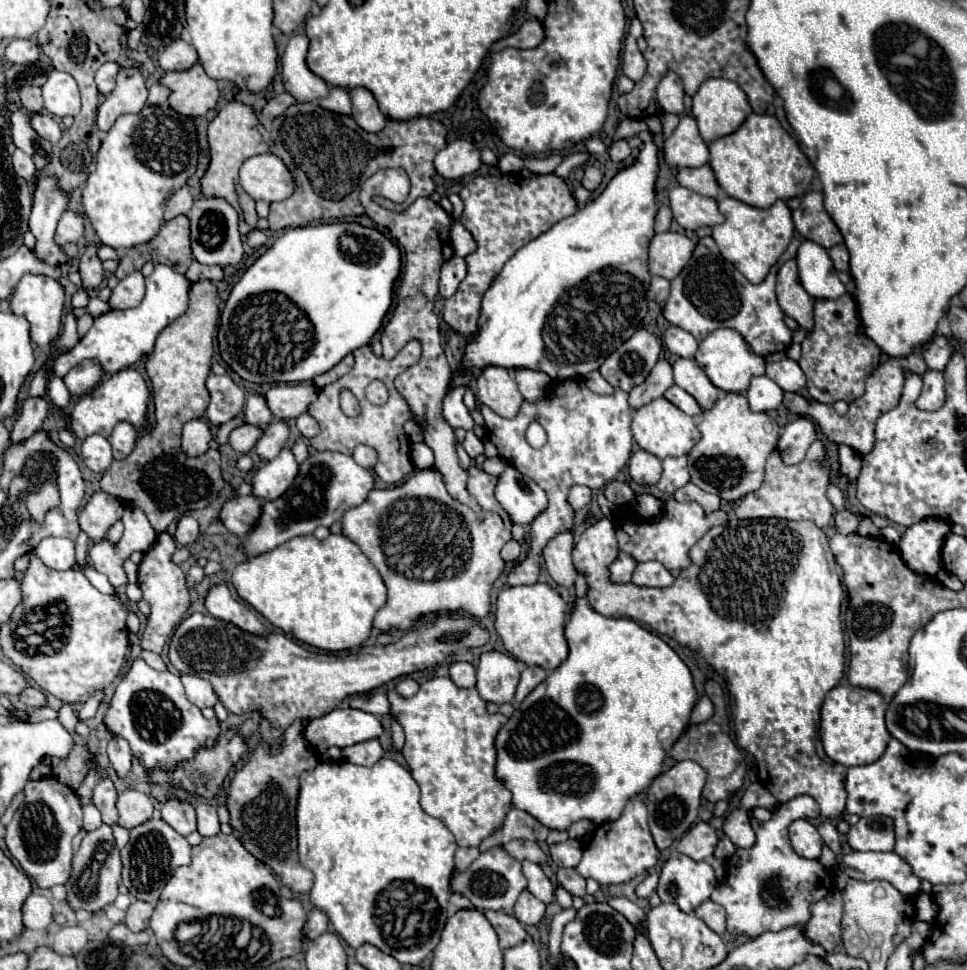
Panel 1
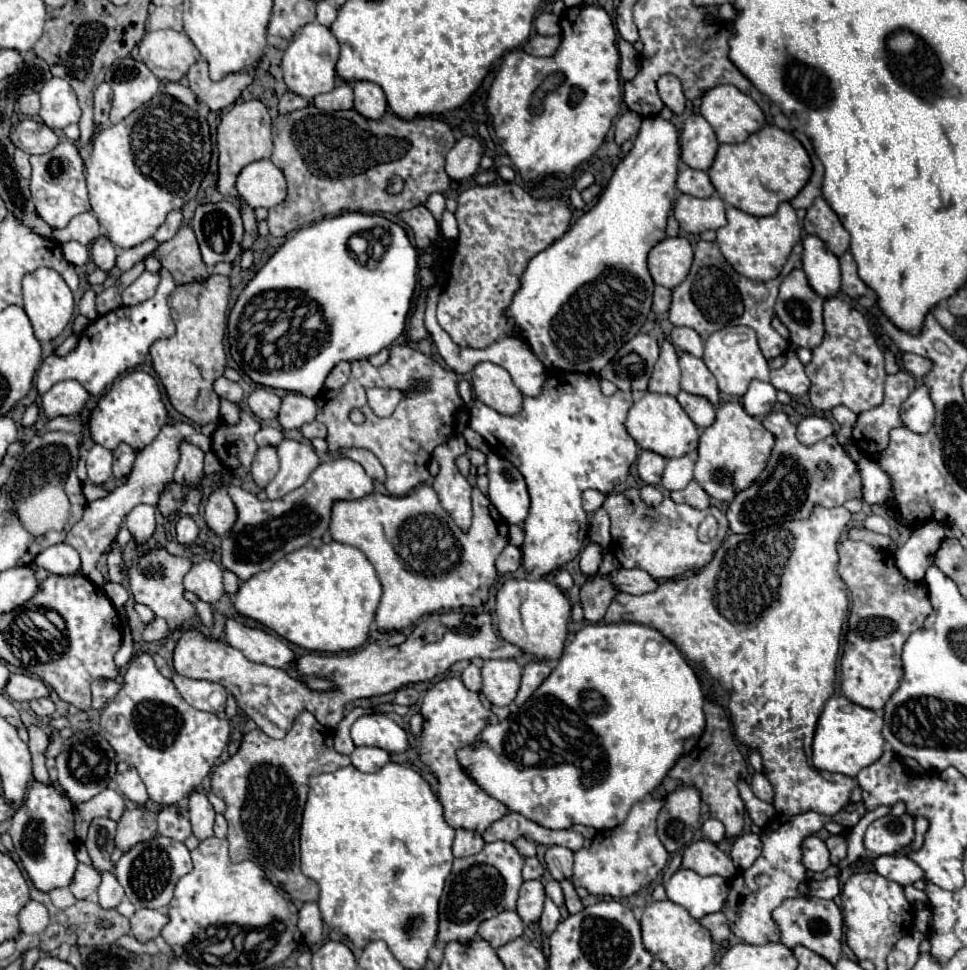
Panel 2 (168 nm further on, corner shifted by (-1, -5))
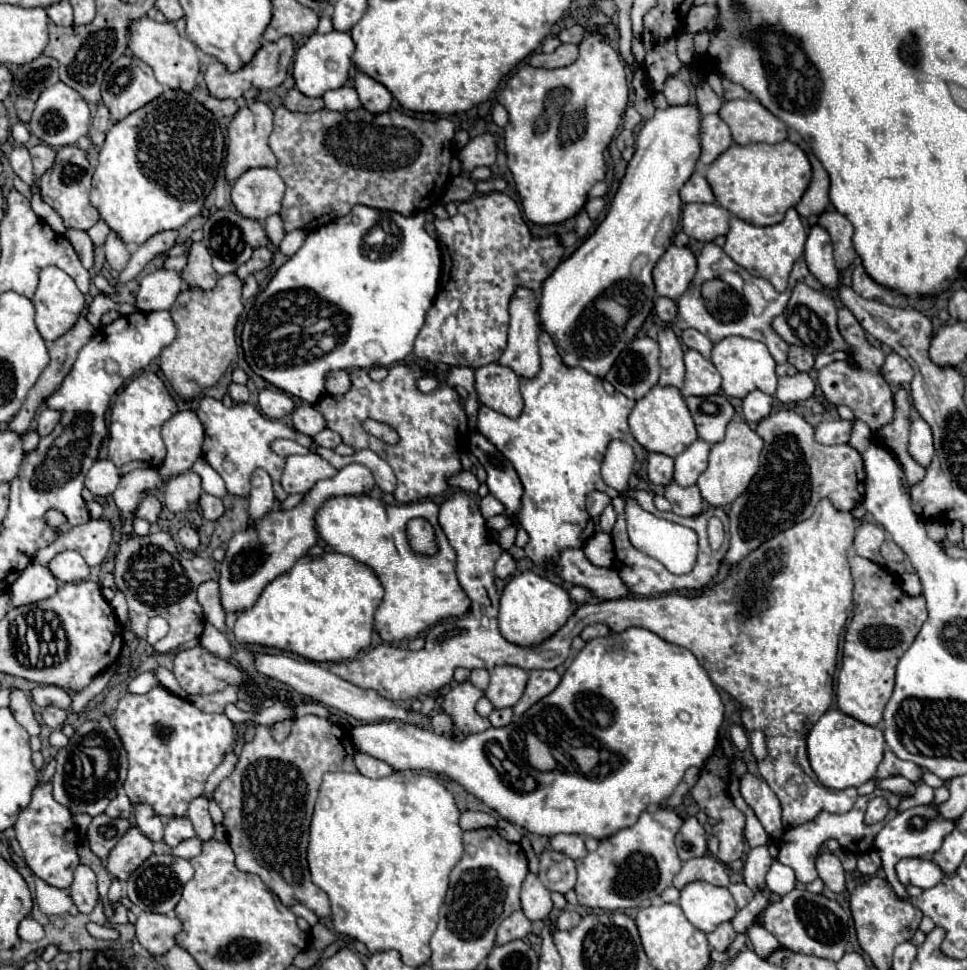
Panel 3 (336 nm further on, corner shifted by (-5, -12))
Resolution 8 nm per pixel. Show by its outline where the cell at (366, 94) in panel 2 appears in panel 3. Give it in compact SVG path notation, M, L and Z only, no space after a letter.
M365 73L355 75L355 89L357 89L359 101L361 101L365 111L369 111L369 113L385 113L391 107L393 97L387 91L387 87L383 87L375 79L367 77Z

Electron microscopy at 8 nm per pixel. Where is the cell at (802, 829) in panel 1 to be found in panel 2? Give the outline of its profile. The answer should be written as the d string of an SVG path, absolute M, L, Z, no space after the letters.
M809 836L803 842L803 864L807 870L813 870L813 872L825 872L829 868L831 864L829 850L821 838Z

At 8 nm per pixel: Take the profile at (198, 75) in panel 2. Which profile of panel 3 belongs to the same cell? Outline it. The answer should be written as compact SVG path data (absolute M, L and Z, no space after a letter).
M281 37L279 41L273 41L273 43L265 43L253 57L253 61L249 65L245 65L243 69L239 69L237 73L227 73L225 67L221 63L211 63L207 67L207 71L203 73L203 81L209 89L209 93L217 99L233 99L233 101L239 101L243 97L245 91L249 89L257 89L257 91L263 91L263 89L273 89L277 85L283 83L285 75L287 75L287 69L289 69L289 63L291 63L291 57L293 57L293 39L291 37Z

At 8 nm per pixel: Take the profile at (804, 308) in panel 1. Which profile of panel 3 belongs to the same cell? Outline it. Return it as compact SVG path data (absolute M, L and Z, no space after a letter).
M797 283L791 299L785 307L785 313L773 319L773 329L779 333L781 339L785 339L789 345L799 345L803 349L807 349L813 355L819 353L835 353L841 349L847 349L843 337L839 335L837 329L837 307L835 301L825 295L823 291L811 289L805 283Z

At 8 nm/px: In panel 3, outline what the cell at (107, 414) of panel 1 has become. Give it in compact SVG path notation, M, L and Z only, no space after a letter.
M155 373L137 375L115 399L109 415L109 459L123 467L129 461L147 461L151 467L157 467L165 457L165 445L161 439L161 427L167 419L177 413L177 405L169 395L165 383Z

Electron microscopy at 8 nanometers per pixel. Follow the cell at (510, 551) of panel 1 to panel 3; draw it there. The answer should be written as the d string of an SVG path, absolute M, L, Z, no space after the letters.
M503 551L503 553L499 555L497 563L495 563L495 577L499 577L499 579L507 579L507 577L511 577L511 575L515 573L515 569L517 569L515 559L511 557L509 551Z

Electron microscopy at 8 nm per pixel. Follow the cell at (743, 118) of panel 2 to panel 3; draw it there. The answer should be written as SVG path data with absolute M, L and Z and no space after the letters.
M755 99L725 101L719 117L729 125L733 143L743 147L751 143L781 143L787 139L787 125Z

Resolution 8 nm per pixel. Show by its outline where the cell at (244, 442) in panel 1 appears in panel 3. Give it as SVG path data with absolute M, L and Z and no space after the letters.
M275 439L271 443L271 451L277 453L277 455L281 455L281 457L287 457L287 455L305 455L309 449L303 447L303 445L299 445L293 439Z

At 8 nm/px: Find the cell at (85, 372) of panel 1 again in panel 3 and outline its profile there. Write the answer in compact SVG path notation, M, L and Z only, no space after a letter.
M43 409L41 411L41 415L39 415L39 419L37 419L37 431L39 431L39 435L41 437L45 437L45 435L49 435L53 429L55 429L55 425L59 423L59 419L61 419L61 411L57 411L57 409Z

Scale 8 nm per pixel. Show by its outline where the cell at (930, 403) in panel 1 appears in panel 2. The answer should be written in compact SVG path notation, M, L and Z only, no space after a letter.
M919 384L913 394L901 406L901 418L909 430L915 434L927 434L935 420L935 408L929 400L929 392L923 384Z

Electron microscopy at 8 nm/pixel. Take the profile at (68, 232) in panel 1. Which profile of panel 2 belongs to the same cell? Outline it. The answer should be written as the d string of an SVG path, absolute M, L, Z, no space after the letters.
M85 212L85 214L79 214L75 216L65 228L61 230L53 230L53 240L63 244L67 240L75 240L79 244L85 244L89 246L97 236L101 234L101 224L99 220L95 218L93 212Z

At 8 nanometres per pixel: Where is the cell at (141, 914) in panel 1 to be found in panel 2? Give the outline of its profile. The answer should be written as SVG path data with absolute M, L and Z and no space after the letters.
M141 908L131 916L131 934L139 940L139 942L149 942L153 938L159 936L161 928L169 922L169 916L157 912L157 910L149 910L149 908Z

